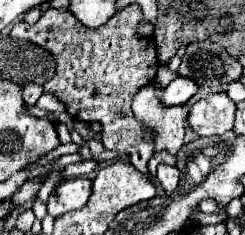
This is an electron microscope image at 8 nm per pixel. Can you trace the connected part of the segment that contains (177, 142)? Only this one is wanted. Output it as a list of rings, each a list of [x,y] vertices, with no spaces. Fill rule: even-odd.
[[[152,83],[140,87],[132,99],[134,117],[144,129],[156,129],[154,139],[154,155],[168,151],[176,155],[184,145],[184,135],[188,129],[188,113],[186,105],[176,105],[172,109],[160,109],[160,101],[156,97],[156,89]]]

